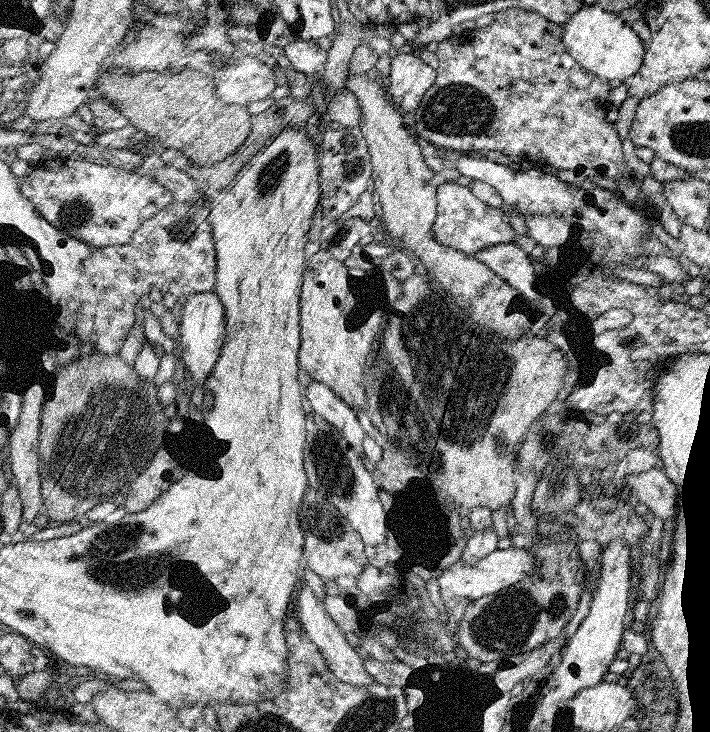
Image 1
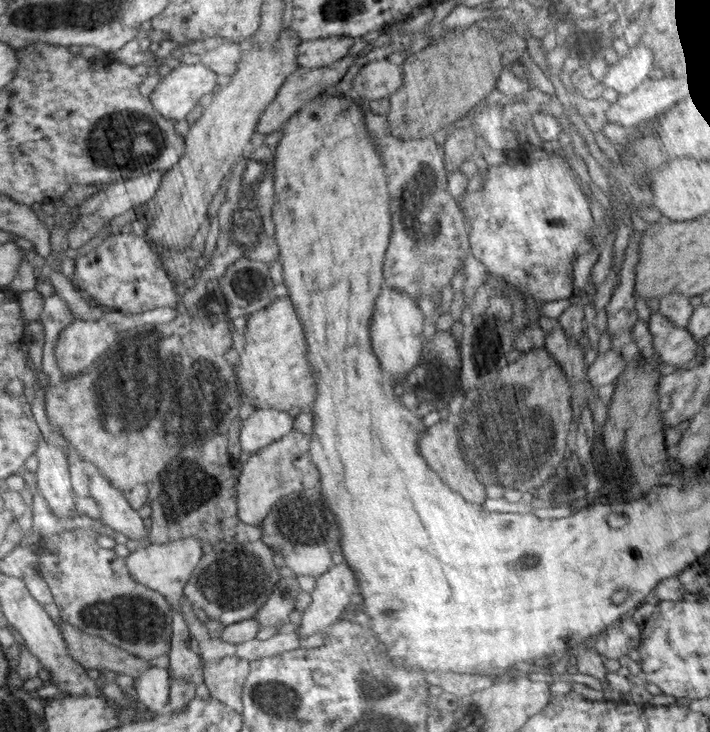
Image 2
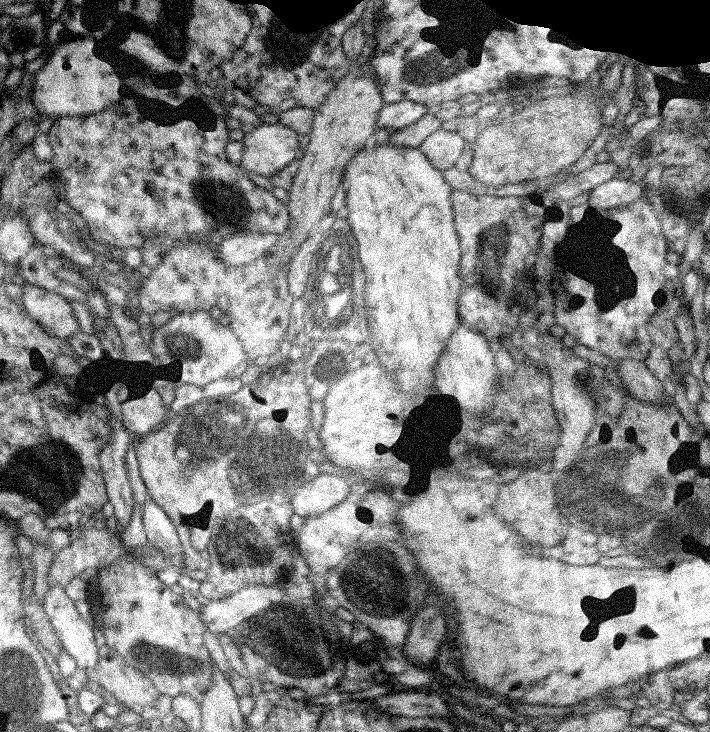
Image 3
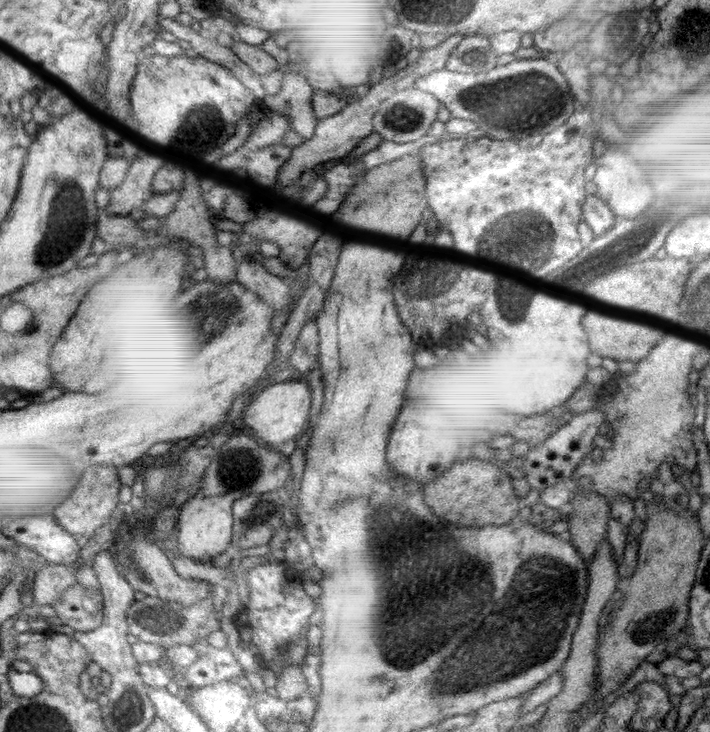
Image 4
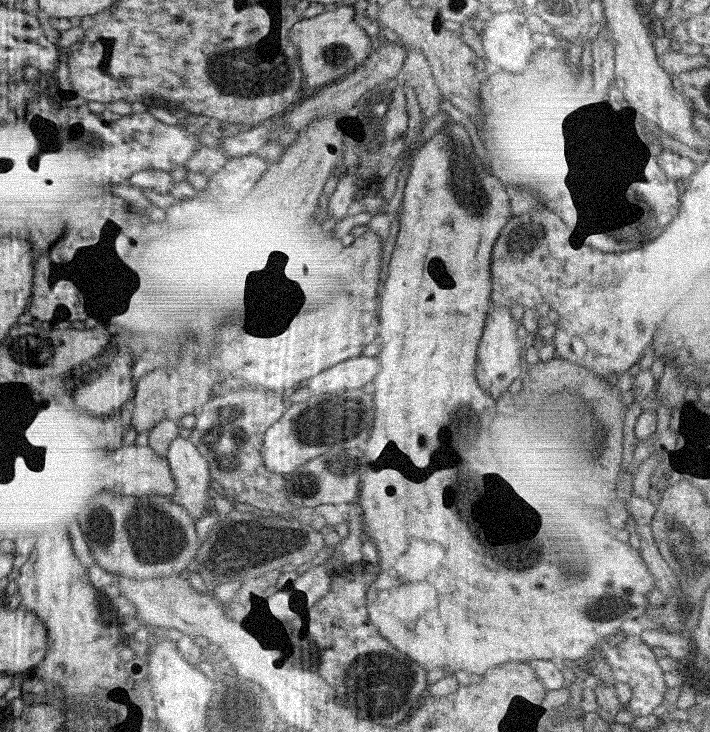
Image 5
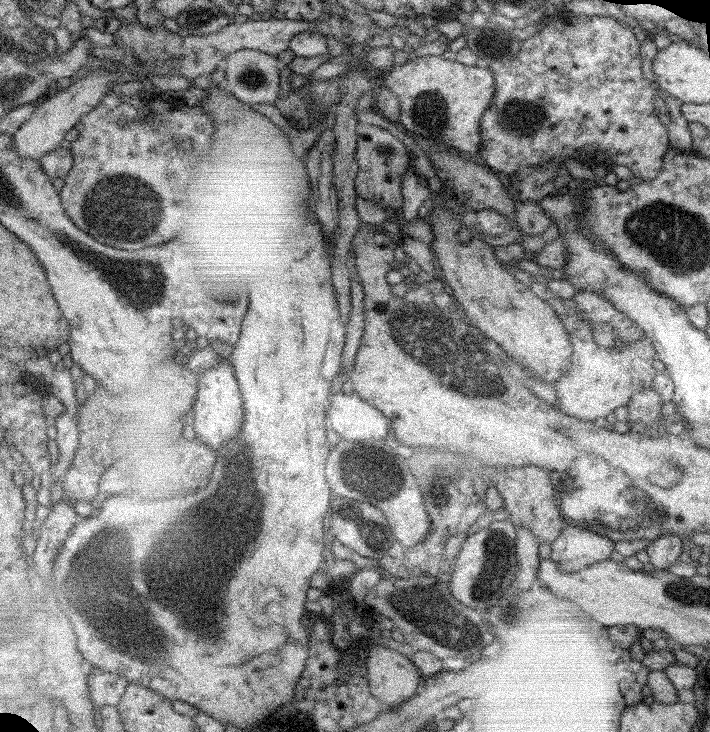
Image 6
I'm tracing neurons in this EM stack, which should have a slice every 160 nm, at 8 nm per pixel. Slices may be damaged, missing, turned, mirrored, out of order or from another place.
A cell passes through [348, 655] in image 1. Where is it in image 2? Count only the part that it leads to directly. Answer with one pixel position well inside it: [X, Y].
[334, 590]

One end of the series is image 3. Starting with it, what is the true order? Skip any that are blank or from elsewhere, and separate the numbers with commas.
3, 2, 1, 5, 6, 4

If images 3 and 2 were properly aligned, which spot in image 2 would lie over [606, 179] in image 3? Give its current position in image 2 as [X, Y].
[520, 108]

